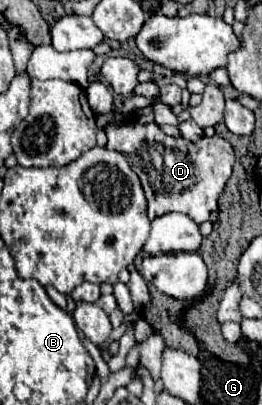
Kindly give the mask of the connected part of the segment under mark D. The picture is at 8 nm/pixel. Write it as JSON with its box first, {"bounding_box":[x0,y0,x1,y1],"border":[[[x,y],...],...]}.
{"bounding_box":[105,117,235,224],"border":[[[135,117],[127,121],[131,123],[105,127],[109,139],[107,149],[115,149],[127,157],[131,169],[139,175],[149,201],[149,219],[179,211],[189,215],[197,224],[207,221],[209,215],[217,211],[217,197],[232,175],[235,153],[231,143],[221,135],[203,137],[193,143],[165,135],[157,123],[143,125],[137,123]]]}

